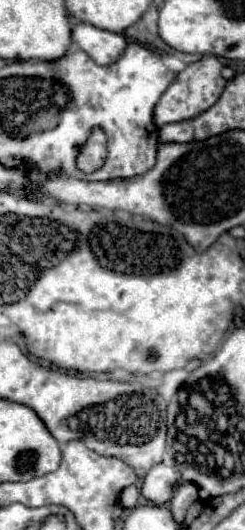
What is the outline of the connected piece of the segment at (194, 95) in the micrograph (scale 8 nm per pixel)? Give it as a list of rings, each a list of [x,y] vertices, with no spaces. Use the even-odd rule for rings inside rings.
[[[205,56],[199,62],[189,64],[183,72],[179,72],[175,82],[167,88],[167,92],[159,98],[159,102],[155,106],[155,124],[163,126],[163,124],[171,124],[171,122],[185,122],[185,120],[197,118],[205,110],[209,110],[219,100],[219,96],[223,94],[223,90],[227,86],[227,80],[221,76],[221,68],[223,68],[221,58]]]

